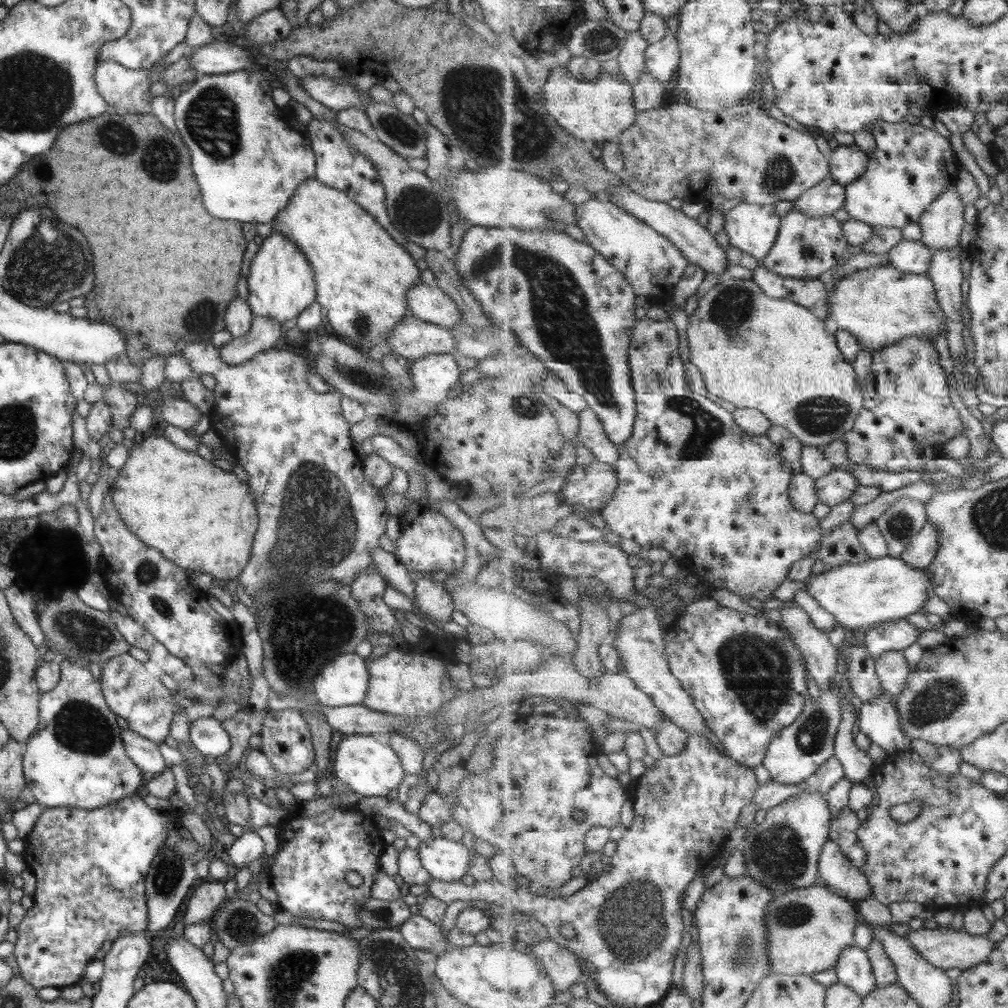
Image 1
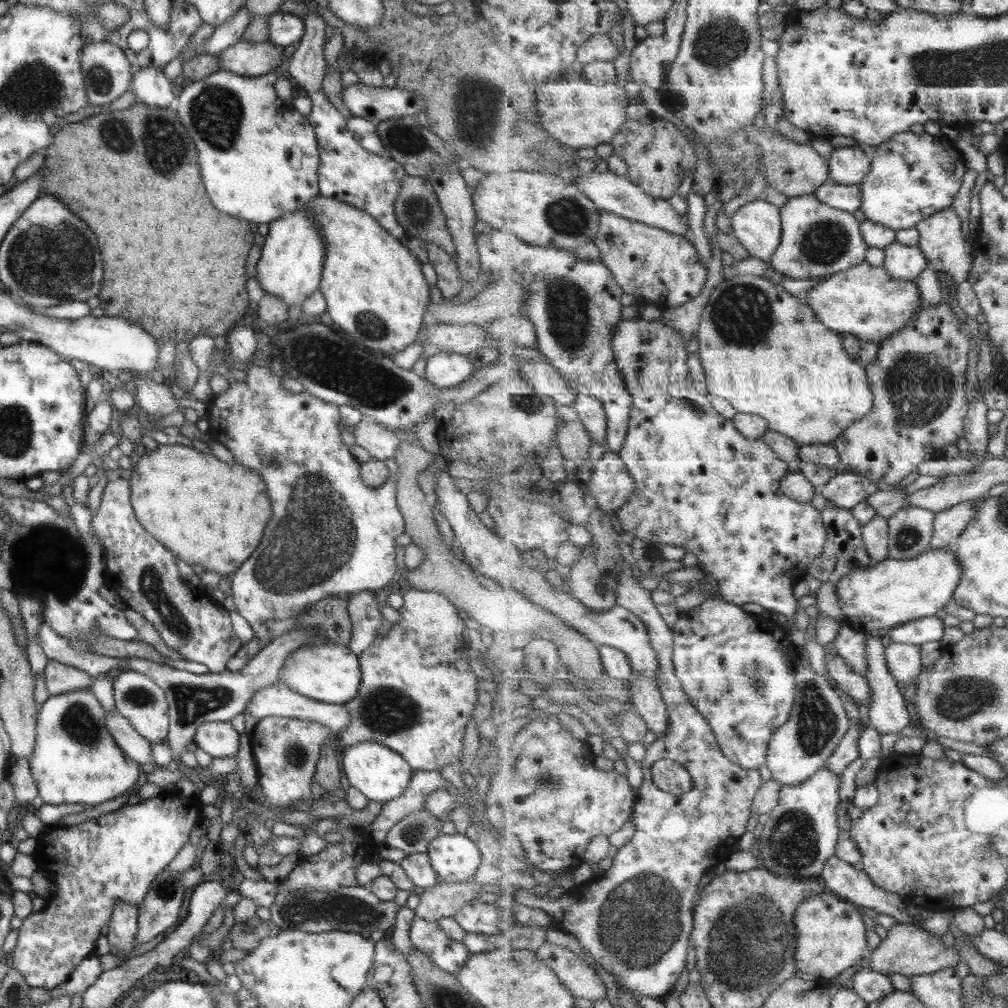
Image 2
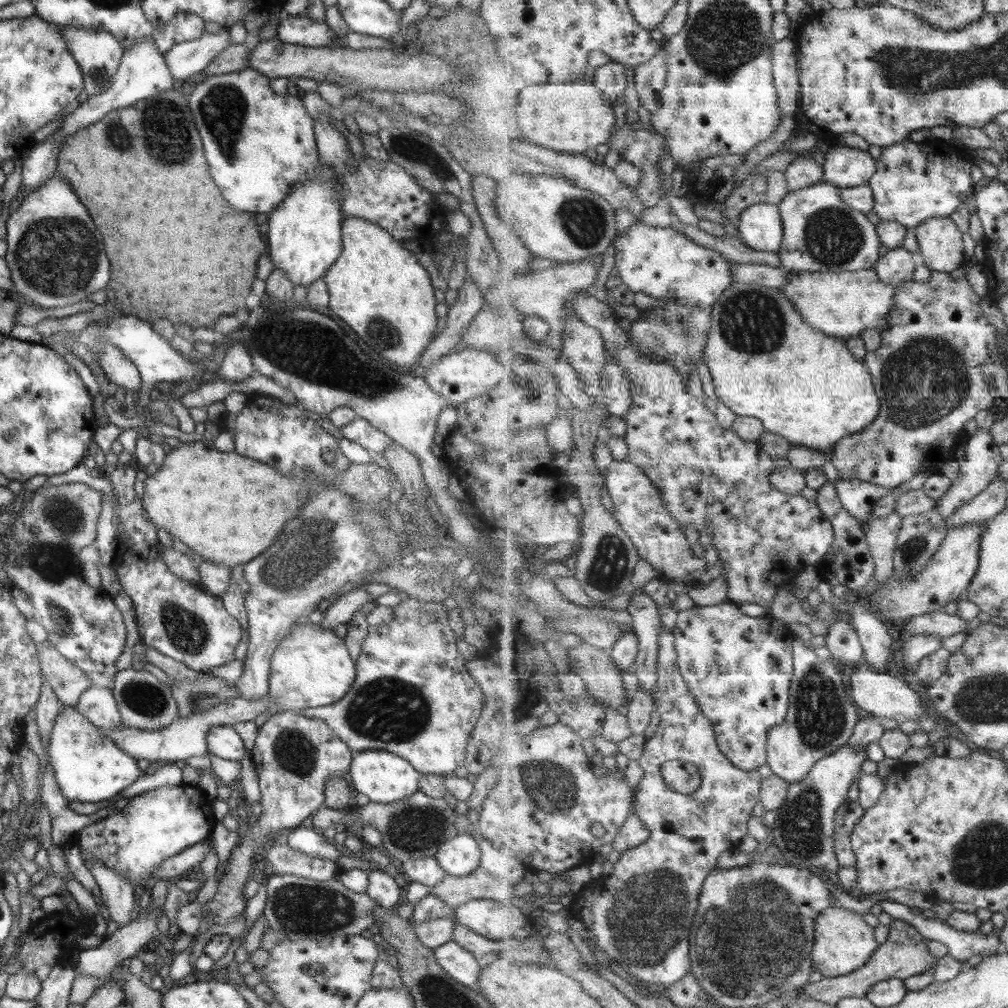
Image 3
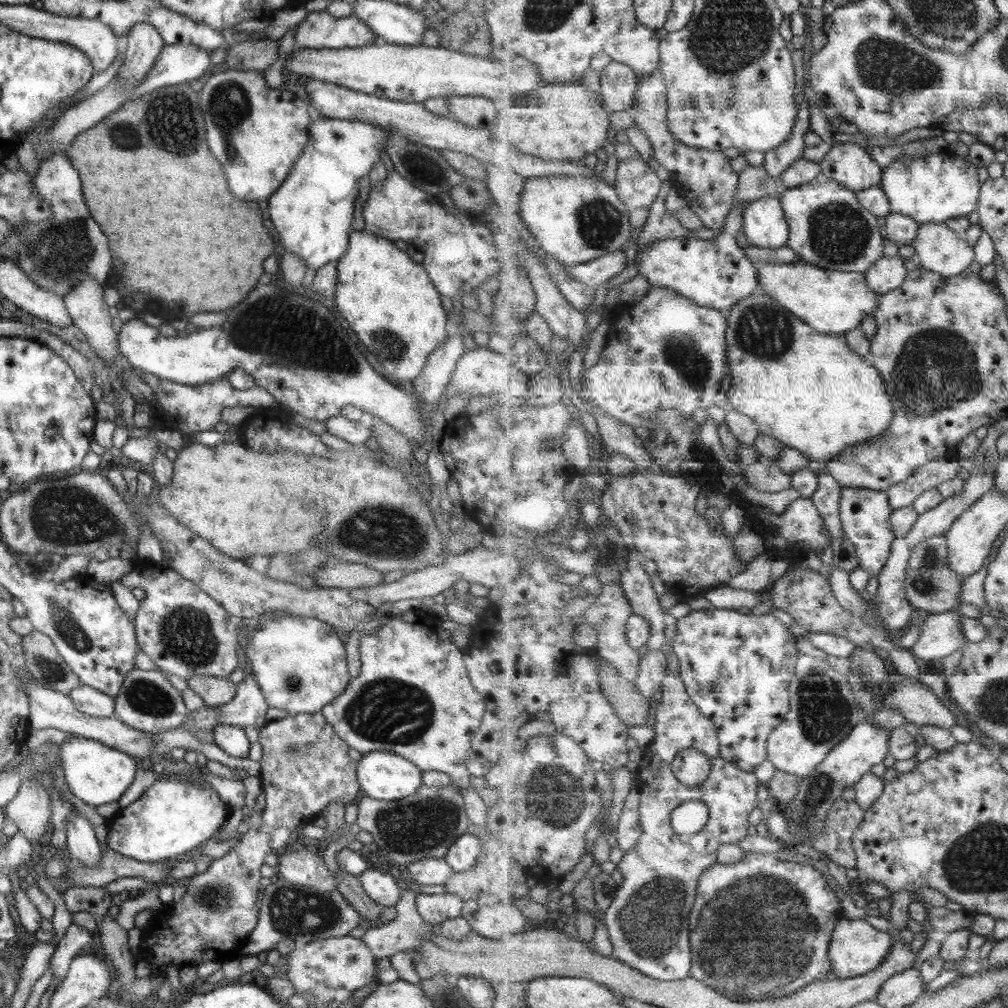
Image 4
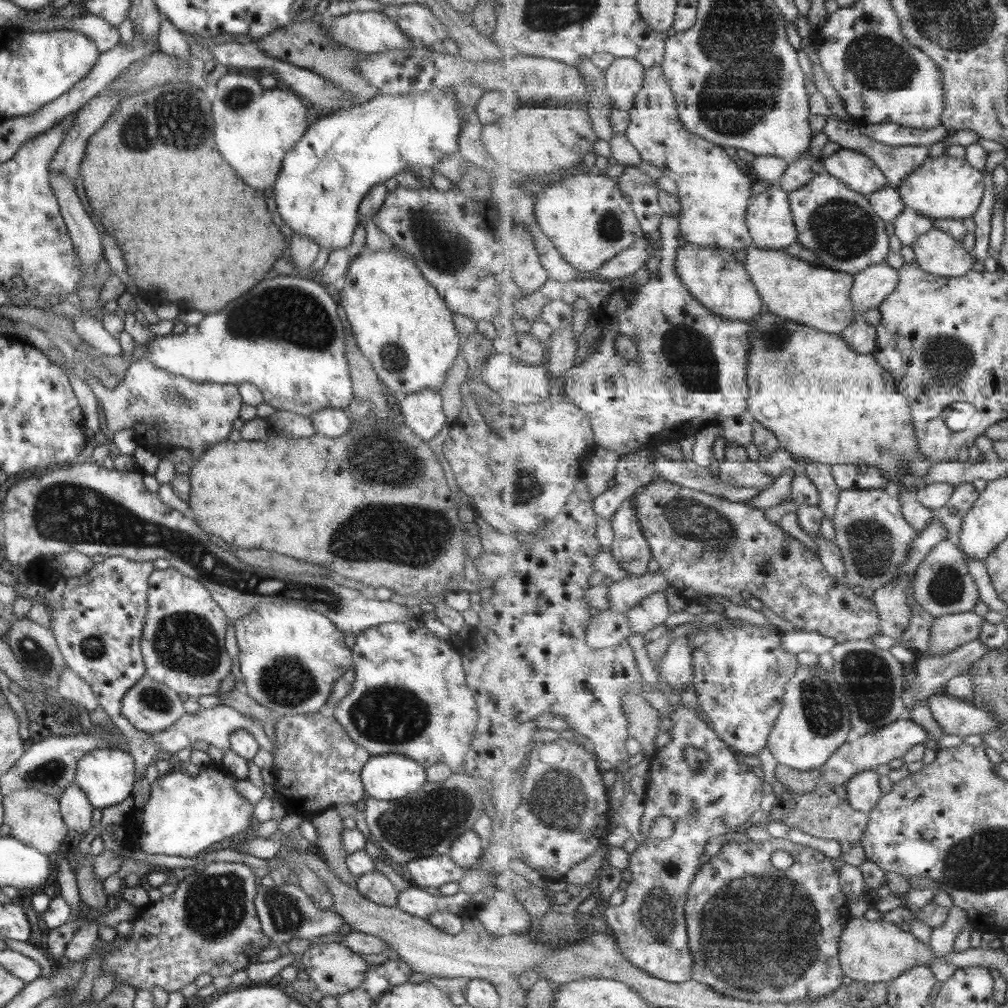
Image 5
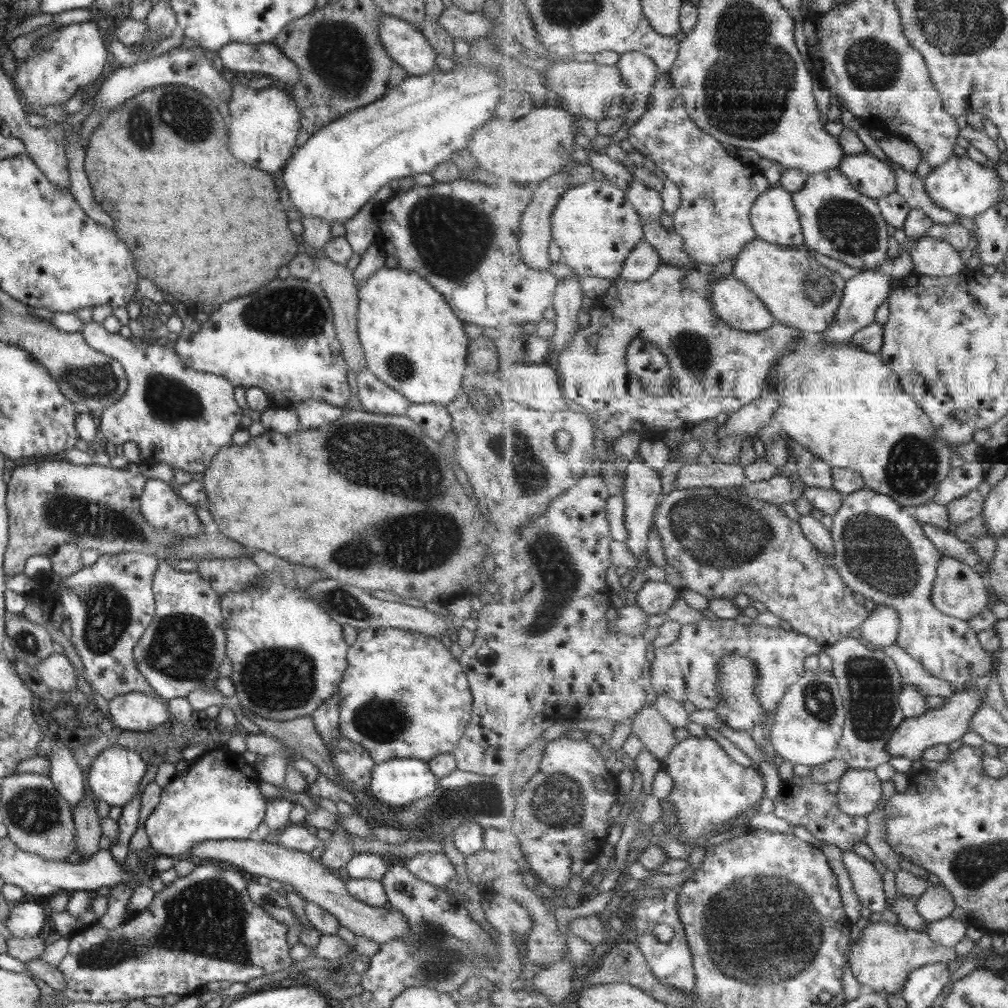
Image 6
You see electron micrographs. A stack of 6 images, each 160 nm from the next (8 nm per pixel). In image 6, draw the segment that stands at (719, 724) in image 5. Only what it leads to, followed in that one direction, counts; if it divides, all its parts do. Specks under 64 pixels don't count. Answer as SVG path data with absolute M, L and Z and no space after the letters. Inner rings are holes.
M729 655L720 662L720 671L721 691L725 691L725 695L714 711L728 727L739 732L743 730L750 733L757 724L765 722L767 718L767 712L762 707L762 702L755 690L759 679L756 662L743 655Z

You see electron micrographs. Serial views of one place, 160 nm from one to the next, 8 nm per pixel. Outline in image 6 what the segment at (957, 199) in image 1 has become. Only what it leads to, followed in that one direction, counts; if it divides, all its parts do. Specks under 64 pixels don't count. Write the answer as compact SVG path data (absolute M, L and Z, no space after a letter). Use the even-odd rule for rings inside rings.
M923 236L909 251L916 271L921 274L952 277L965 270L965 261L960 251L944 240Z

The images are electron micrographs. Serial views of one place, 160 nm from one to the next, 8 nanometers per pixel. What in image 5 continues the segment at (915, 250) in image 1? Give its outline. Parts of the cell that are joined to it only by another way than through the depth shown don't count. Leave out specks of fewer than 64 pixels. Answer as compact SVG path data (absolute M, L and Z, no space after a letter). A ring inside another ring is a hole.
M888 263L868 266L860 273L854 274L852 304L857 317L862 312L878 306L898 287L899 271Z

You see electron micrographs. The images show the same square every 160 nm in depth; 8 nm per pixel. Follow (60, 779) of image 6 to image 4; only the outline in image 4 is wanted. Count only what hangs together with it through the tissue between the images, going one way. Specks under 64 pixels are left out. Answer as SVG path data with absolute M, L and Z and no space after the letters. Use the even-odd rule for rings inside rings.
M75 809L65 819L66 845L68 855L83 866L97 866L102 852L89 822Z

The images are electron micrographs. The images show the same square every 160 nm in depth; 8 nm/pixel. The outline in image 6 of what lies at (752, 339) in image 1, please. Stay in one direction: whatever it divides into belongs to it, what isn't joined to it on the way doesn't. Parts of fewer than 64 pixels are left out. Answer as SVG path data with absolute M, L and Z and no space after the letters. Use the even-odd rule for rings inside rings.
M808 335L808 339L801 340L792 353L784 354L773 371L774 392L780 396L780 407L773 418L790 440L796 442L798 448L813 451L832 467L855 469L865 479L867 487L890 496L909 510L934 501L939 485L949 476L953 466L959 462L982 460L983 446L977 442L954 448L940 437L924 407L904 389L900 375L880 354L854 344L831 348L817 337Z

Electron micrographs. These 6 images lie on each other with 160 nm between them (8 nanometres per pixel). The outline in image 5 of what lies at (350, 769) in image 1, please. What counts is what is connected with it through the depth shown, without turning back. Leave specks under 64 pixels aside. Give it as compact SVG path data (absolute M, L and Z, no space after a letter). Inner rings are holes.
M401 754L369 755L360 770L360 781L368 796L394 800L417 792L426 781L425 768Z

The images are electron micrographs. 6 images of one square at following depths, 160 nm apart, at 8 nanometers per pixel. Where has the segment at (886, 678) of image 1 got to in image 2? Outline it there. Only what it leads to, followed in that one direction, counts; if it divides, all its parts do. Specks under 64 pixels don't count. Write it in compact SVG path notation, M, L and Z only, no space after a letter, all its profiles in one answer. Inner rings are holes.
M888 642L886 657L889 670L901 687L908 686L913 678L914 685L918 686L917 676L920 676L925 668L920 645Z

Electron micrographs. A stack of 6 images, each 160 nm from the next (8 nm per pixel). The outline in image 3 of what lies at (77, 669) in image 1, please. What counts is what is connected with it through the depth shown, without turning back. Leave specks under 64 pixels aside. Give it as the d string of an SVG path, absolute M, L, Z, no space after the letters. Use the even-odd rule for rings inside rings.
M76 705L61 706L57 711L53 726L49 731L48 745L46 746L48 766L52 768L52 778L58 791L66 802L101 802L119 794L126 786L133 784L141 775L137 767L137 760L121 752L115 743L104 735L102 729L93 726L78 710Z

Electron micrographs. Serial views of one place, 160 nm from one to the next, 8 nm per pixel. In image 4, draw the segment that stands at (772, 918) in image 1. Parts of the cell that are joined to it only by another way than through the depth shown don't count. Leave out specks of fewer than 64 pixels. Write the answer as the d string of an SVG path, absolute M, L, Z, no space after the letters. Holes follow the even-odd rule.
M843 918L833 933L832 944L829 949L829 958L832 959L833 972L838 978L853 978L871 973L880 968L891 953L894 940L888 931L882 932L873 928L869 922Z

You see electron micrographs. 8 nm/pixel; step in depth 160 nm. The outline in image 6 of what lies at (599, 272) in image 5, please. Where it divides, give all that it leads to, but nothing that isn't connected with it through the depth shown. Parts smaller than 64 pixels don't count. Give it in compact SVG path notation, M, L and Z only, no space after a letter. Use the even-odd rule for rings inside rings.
M644 238L625 259L625 264L621 269L621 277L632 281L647 280L653 276L654 272L657 272L661 263L661 255L655 250L655 247Z

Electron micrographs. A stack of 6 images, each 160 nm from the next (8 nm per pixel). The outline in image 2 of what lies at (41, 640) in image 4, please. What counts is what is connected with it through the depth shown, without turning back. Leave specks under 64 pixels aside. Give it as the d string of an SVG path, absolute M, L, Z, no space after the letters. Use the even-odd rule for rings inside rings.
M47 659L44 666L43 681L49 696L67 694L73 690L91 689L93 680L87 674L77 670L74 666L61 664L56 660Z

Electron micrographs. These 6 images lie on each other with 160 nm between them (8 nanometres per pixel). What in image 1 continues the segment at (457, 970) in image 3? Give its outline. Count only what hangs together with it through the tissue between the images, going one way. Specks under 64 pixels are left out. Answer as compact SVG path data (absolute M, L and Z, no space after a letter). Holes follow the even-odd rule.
M411 915L397 931L412 949L432 952L435 958L449 946L444 944L440 926L419 915Z

